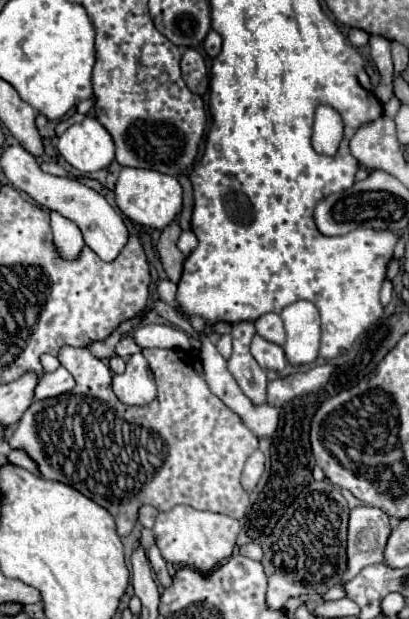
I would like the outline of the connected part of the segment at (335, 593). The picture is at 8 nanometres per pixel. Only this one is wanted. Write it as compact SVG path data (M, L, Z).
M354 507L350 511L350 523L348 523L348 569L344 573L344 579L340 585L330 589L322 599L324 601L336 601L346 597L346 591L342 589L344 583L348 583L352 577L358 575L358 571L372 563L384 561L384 543L388 541L392 527L390 519L382 509L376 507Z

